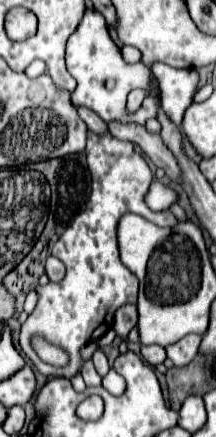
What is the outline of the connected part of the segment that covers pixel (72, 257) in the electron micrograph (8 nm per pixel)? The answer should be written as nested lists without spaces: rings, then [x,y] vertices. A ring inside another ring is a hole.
[[[88,132],[86,160],[92,172],[92,194],[86,204],[86,210],[74,218],[66,232],[58,238],[52,248],[52,256],[60,258],[66,266],[66,276],[62,282],[50,282],[38,288],[40,300],[28,320],[22,324],[20,346],[34,362],[34,366],[46,376],[72,378],[80,370],[78,350],[102,338],[114,320],[114,312],[122,304],[136,304],[138,298],[138,278],[120,262],[118,250],[118,222],[124,214],[140,214],[142,218],[156,222],[158,226],[174,226],[176,218],[170,210],[152,212],[144,196],[152,182],[152,170],[142,154],[134,152],[134,144],[122,142],[112,136],[94,136]],[[42,336],[50,344],[62,348],[68,354],[66,366],[52,366],[42,362],[36,350],[30,346],[30,338]]]

